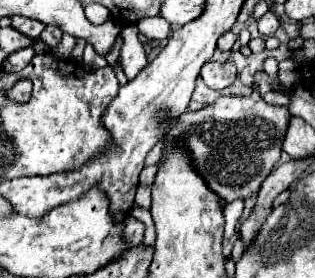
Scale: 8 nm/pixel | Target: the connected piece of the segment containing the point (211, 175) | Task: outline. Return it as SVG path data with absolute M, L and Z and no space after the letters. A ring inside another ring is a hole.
M254 91L250 97L218 97L206 109L186 111L172 127L170 139L184 139L208 187L230 203L252 197L278 165L290 119L288 107L268 105Z

